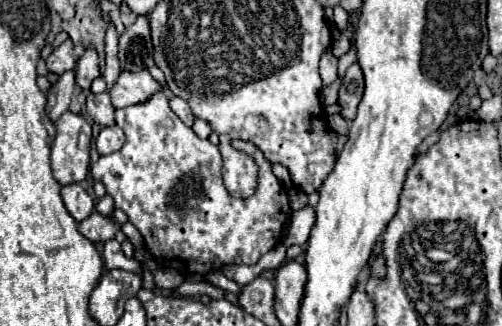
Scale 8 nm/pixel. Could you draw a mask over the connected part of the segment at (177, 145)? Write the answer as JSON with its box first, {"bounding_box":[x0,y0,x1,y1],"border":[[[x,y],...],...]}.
{"bounding_box":[92,91,290,275],"border":[[[164,91],[154,93],[154,95],[152,95],[150,99],[146,99],[144,103],[130,105],[130,107],[124,107],[124,109],[116,109],[116,125],[120,125],[120,127],[124,129],[126,143],[124,143],[124,147],[122,147],[120,151],[110,153],[110,155],[102,155],[102,157],[92,165],[92,177],[94,177],[94,181],[102,181],[102,183],[106,185],[108,195],[112,195],[112,199],[114,199],[114,207],[116,207],[116,209],[122,209],[122,211],[128,215],[130,223],[142,233],[146,247],[152,251],[154,259],[156,259],[160,265],[176,267],[176,269],[180,269],[182,273],[202,273],[202,275],[206,275],[206,273],[210,273],[212,269],[222,269],[224,265],[230,265],[230,263],[236,263],[236,265],[252,265],[252,263],[256,263],[264,253],[268,253],[274,245],[280,243],[282,231],[284,231],[284,227],[286,227],[286,223],[288,223],[288,215],[290,215],[290,201],[288,201],[288,195],[286,195],[282,183],[274,177],[270,163],[266,161],[264,153],[262,153],[258,147],[254,147],[254,145],[248,143],[248,141],[232,141],[232,147],[236,147],[238,151],[254,157],[254,159],[256,159],[256,165],[258,165],[258,187],[256,187],[256,193],[254,193],[252,197],[248,197],[248,199],[236,199],[236,197],[232,197],[232,195],[226,191],[226,187],[224,187],[224,181],[222,181],[222,157],[220,157],[218,145],[212,145],[208,139],[200,139],[190,127],[186,127],[186,125],[182,123],[182,121],[174,115],[174,111],[170,109],[168,97],[166,97]]]}

